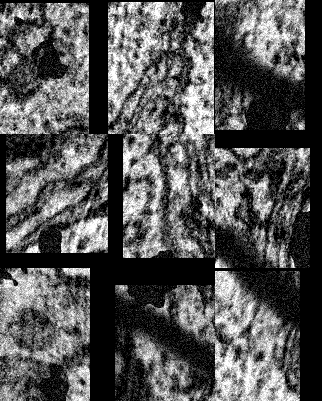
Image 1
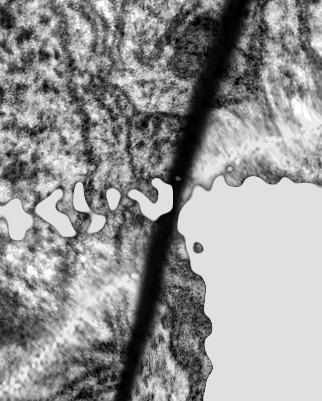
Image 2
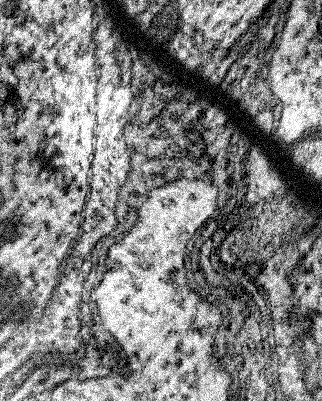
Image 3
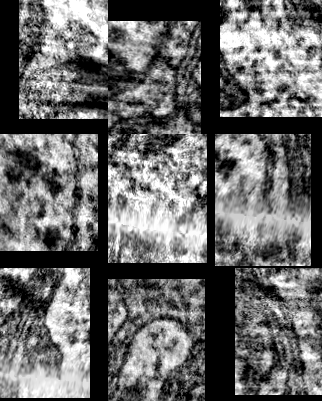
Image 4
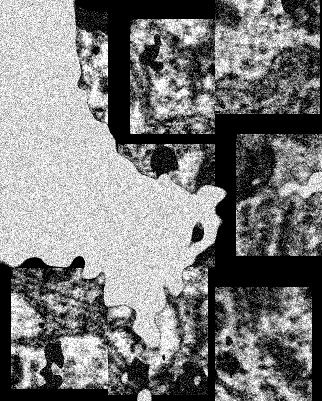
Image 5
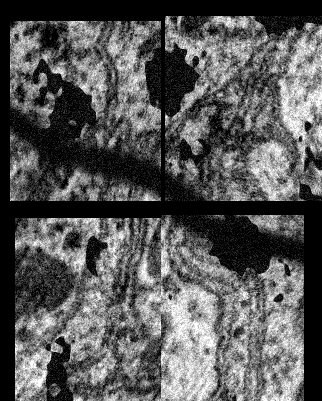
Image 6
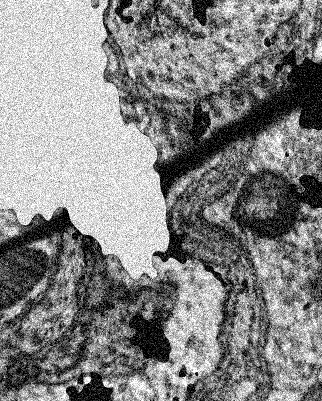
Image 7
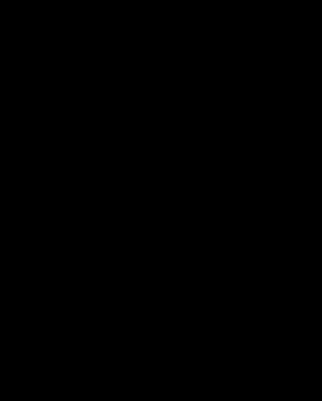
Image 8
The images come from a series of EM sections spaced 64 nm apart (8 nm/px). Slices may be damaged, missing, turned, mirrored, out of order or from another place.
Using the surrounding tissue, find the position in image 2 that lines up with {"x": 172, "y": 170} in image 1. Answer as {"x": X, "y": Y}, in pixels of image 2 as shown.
{"x": 72, "y": 44}

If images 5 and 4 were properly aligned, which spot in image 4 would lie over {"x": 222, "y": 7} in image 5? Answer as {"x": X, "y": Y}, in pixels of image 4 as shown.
{"x": 263, "y": 80}

